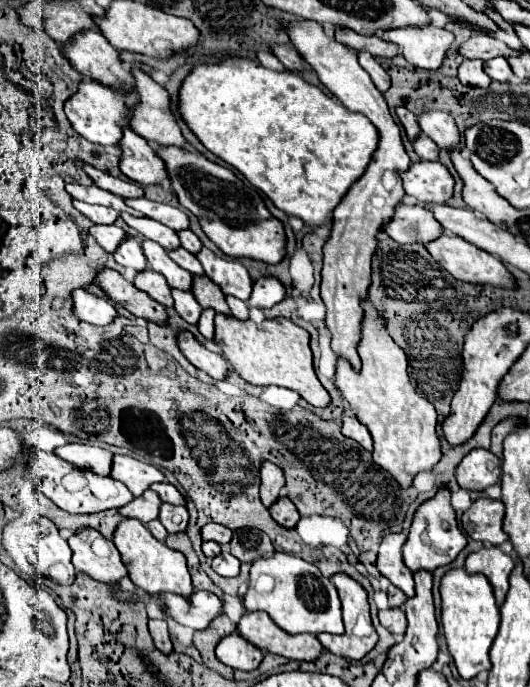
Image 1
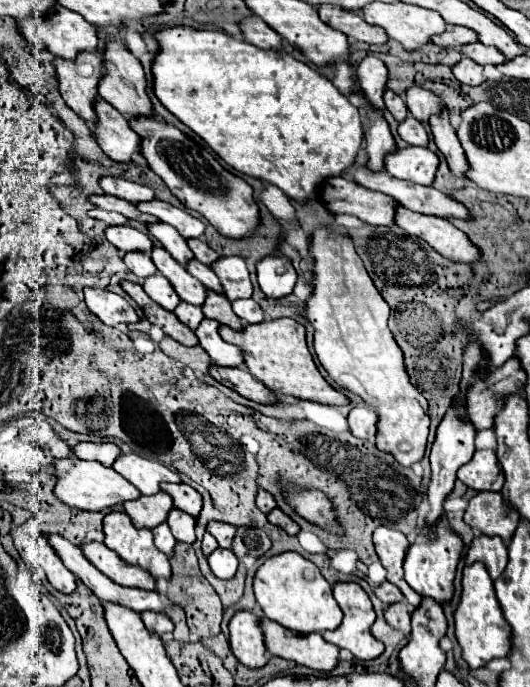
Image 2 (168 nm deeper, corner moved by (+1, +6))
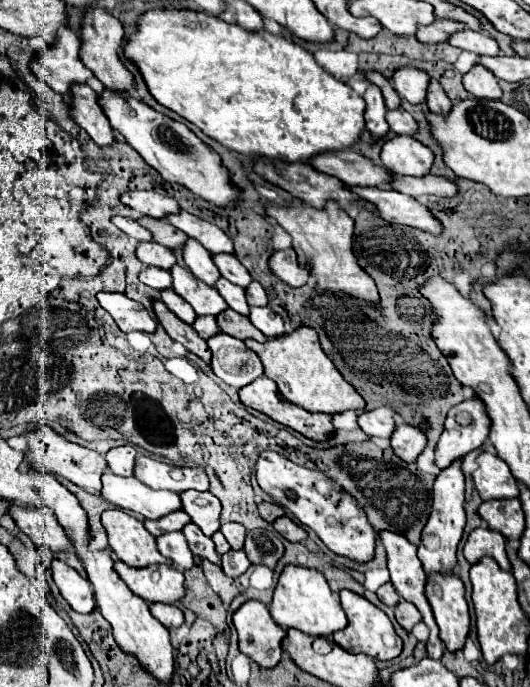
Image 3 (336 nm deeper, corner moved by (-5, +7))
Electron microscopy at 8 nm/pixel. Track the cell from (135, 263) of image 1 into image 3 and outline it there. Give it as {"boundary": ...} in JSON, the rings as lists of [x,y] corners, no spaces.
{"boundary":[[[148,266],[146,270],[140,272],[140,282],[146,284],[146,286],[150,286],[150,288],[154,288],[154,290],[160,290],[160,292],[172,288],[172,276],[170,276],[170,272],[164,272],[164,270],[152,268],[152,266]]]}

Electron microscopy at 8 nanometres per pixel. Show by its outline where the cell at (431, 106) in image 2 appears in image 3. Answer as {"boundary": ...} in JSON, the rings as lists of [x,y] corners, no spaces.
{"boundary":[[[400,66],[392,74],[392,84],[398,96],[408,100],[410,104],[420,104],[426,100],[428,80],[430,76],[424,70],[418,70],[414,66]]]}

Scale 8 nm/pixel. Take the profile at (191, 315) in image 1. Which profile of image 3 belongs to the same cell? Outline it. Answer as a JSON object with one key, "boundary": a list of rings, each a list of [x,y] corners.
{"boundary":[[[198,316],[192,328],[194,328],[204,340],[220,334],[220,326],[216,324],[216,318],[212,318],[212,316]]]}

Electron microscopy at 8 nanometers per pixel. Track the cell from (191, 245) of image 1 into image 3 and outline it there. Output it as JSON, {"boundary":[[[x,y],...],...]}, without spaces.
{"boundary":[[[220,254],[220,256],[214,256],[214,262],[216,262],[220,274],[226,280],[230,280],[232,284],[248,288],[248,284],[252,282],[250,272],[240,264],[240,260],[236,256],[232,256],[232,254]]]}

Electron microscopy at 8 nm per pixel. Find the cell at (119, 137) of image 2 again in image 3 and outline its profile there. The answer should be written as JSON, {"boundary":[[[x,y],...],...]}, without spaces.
{"boundary":[[[72,84],[70,118],[84,128],[98,146],[110,146],[112,140],[116,140],[116,134],[98,104],[98,94],[86,84]]]}

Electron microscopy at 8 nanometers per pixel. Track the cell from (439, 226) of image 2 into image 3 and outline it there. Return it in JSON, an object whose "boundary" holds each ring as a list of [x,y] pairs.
{"boundary":[[[348,188],[352,190],[360,200],[370,202],[378,216],[382,216],[386,222],[394,224],[406,224],[420,230],[426,230],[430,234],[440,234],[442,226],[440,222],[430,214],[430,210],[414,200],[412,196],[386,190],[386,188]]]}

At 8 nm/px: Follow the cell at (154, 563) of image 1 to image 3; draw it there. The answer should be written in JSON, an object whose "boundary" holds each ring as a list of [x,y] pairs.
{"boundary":[[[104,510],[102,526],[108,534],[112,552],[128,566],[146,568],[152,564],[168,564],[156,548],[156,538],[146,532],[144,524],[124,510]]]}

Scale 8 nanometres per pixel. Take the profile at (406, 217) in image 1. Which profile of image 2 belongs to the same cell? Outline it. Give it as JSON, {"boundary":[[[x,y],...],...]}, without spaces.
{"boundary":[[[346,177],[326,179],[320,195],[332,213],[356,215],[370,225],[394,225],[394,209],[398,209],[398,201],[390,195],[360,187]]]}

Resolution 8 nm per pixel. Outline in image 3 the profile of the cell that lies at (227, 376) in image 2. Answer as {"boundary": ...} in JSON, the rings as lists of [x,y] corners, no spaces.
{"boundary":[[[260,376],[252,384],[240,388],[240,400],[244,406],[266,414],[274,422],[288,426],[314,442],[324,442],[334,434],[330,414],[314,414],[288,402],[266,376]]]}

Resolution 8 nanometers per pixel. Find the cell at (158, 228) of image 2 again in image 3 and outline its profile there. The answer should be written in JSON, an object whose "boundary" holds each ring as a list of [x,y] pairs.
{"boundary":[[[188,240],[186,244],[184,244],[184,260],[186,260],[186,264],[188,264],[188,268],[190,268],[190,272],[198,278],[198,280],[202,280],[204,284],[208,284],[208,286],[214,286],[216,284],[216,280],[220,280],[220,270],[216,268],[216,264],[214,264],[214,260],[212,260],[212,254],[200,244],[200,242],[196,242],[196,240]]]}

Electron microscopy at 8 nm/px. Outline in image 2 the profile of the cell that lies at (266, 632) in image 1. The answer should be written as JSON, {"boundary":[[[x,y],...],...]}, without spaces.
{"boundary":[[[266,617],[260,619],[266,649],[316,671],[330,671],[338,663],[338,647],[326,643],[320,633],[294,633]]]}

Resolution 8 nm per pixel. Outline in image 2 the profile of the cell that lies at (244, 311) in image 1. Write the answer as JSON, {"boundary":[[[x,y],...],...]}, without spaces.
{"boundary":[[[236,299],[236,301],[232,301],[232,309],[244,323],[262,321],[262,309],[254,299]]]}

